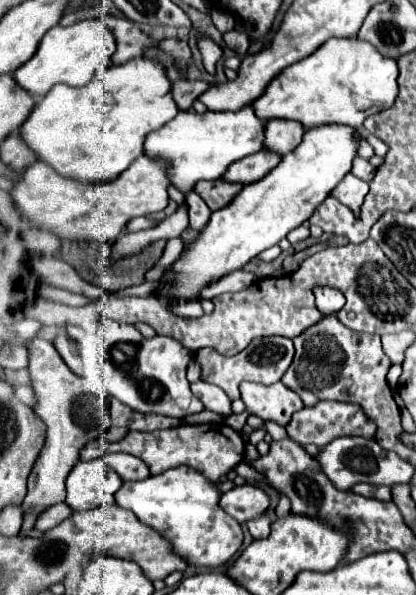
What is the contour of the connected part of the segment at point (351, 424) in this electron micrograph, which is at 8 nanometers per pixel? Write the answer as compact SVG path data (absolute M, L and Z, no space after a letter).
M321 402L315 406L305 406L299 412L293 414L291 422L285 426L287 434L291 440L295 440L297 444L315 444L315 446L325 446L331 440L339 438L339 436L371 436L373 438L373 424L369 424L369 418L363 416L361 408L357 408L355 404L345 404L345 402Z

